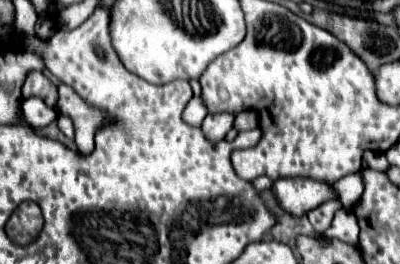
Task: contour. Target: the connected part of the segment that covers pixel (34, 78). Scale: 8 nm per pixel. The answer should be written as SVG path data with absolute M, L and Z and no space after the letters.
M38 70L28 74L28 78L26 78L24 86L22 86L22 96L24 98L30 98L30 96L42 98L46 102L46 106L56 106L56 100L58 100L56 86Z

